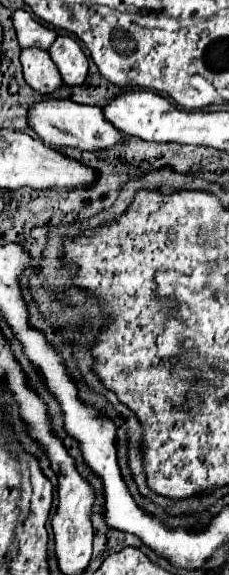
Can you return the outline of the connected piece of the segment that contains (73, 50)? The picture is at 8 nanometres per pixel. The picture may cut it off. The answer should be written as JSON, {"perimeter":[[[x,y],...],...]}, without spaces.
{"perimeter":[[[57,36],[47,50],[57,64],[63,84],[79,86],[87,76],[87,56],[71,36]]]}

